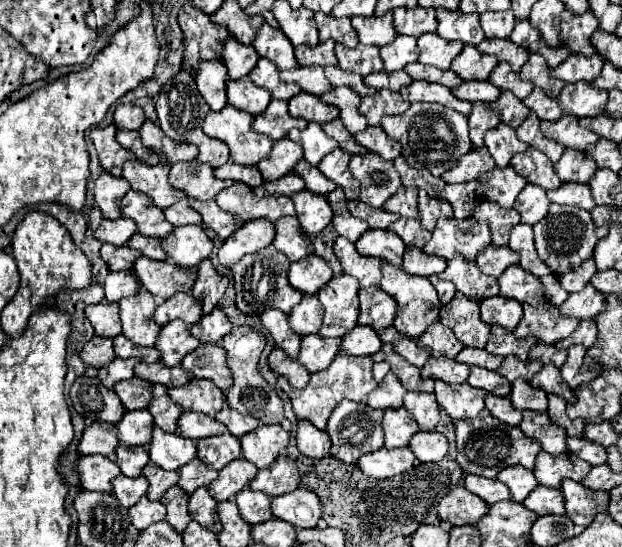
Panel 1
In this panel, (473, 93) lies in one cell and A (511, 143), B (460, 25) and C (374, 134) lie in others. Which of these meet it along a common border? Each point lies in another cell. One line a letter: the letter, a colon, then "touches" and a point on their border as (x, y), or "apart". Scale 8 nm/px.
A: apart
B: apart
C: apart

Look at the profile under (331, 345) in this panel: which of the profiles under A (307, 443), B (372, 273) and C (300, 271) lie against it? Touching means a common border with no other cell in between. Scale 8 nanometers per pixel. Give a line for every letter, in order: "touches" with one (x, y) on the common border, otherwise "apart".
A: apart
B: apart
C: apart

